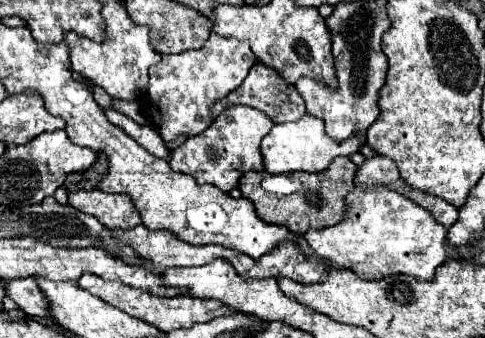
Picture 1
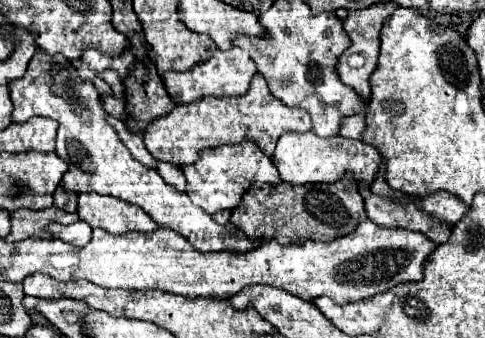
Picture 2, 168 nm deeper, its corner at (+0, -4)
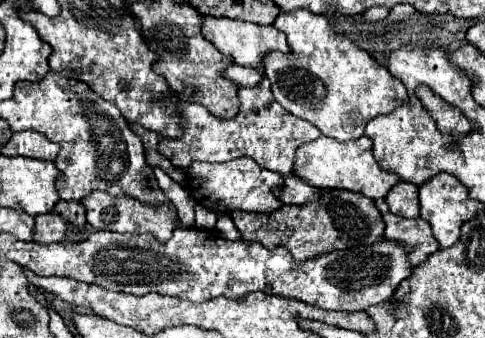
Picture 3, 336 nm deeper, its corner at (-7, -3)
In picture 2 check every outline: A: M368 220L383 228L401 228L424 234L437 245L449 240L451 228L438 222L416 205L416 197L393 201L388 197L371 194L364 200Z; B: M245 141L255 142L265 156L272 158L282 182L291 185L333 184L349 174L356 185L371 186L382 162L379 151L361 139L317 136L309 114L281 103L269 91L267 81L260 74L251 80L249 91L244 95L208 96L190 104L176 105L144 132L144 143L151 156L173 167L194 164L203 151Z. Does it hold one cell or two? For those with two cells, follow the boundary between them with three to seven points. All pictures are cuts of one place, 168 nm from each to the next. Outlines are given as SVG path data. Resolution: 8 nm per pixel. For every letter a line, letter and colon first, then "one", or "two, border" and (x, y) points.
A: one
B: two, border (312, 129), (304, 132), (286, 131), (276, 141), (272, 157)

